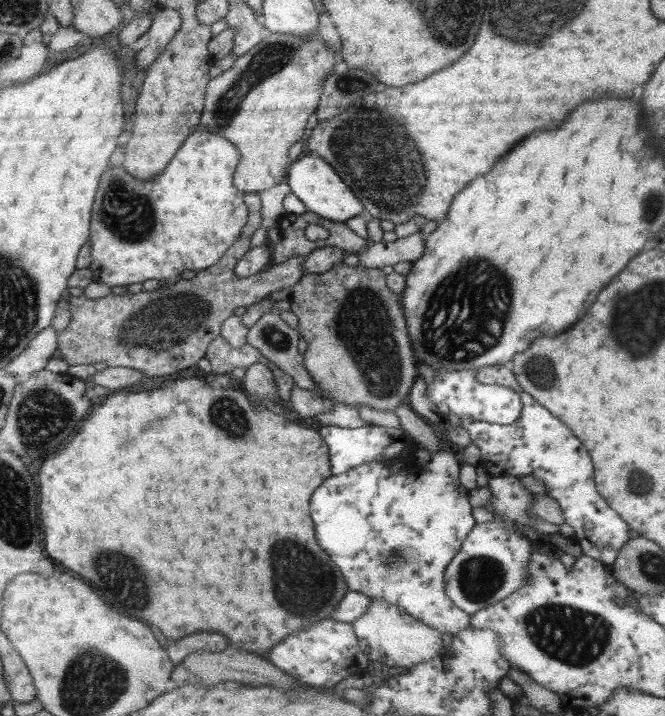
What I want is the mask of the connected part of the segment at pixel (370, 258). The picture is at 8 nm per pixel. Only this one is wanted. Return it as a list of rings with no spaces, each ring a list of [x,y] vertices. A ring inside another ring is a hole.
[[[421,231],[412,232],[406,238],[397,238],[392,242],[371,242],[359,256],[359,265],[366,268],[380,268],[394,266],[398,262],[414,262],[422,256],[425,240]]]

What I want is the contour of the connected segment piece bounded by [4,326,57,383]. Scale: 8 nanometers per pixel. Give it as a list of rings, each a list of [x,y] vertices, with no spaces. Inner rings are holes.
[[[52,326],[44,328],[4,369],[14,375],[18,383],[24,382],[32,373],[45,368],[46,363],[54,356],[56,349],[55,328]]]

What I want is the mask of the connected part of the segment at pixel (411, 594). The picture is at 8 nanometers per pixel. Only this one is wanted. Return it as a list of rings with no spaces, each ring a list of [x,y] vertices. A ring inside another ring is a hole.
[[[452,447],[430,452],[424,466],[414,462],[400,474],[390,472],[386,463],[364,463],[326,478],[310,500],[318,544],[340,568],[348,590],[370,598],[383,598],[388,604],[401,606],[416,620],[452,635],[469,626],[470,615],[448,598],[444,571],[477,524],[468,502],[469,486],[459,476],[461,463],[457,450]]]

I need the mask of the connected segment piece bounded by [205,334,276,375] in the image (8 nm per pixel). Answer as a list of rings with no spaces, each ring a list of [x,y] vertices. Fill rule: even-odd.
[[[221,334],[210,342],[205,357],[216,375],[230,374],[234,368],[250,368],[256,363],[270,364],[270,370],[276,368],[257,348],[248,343],[234,348]]]

